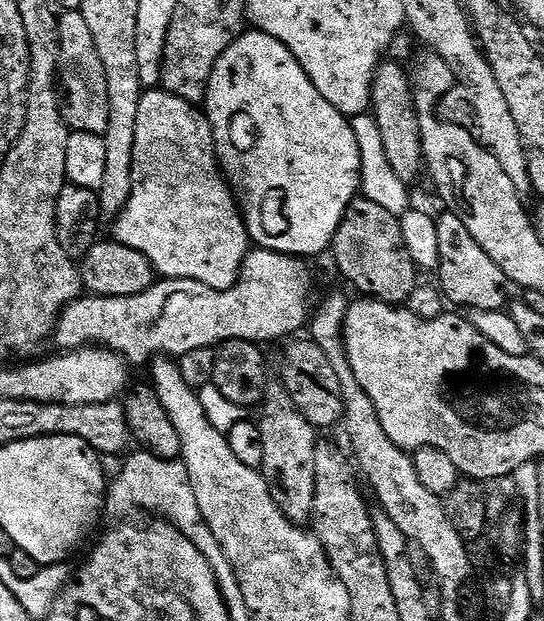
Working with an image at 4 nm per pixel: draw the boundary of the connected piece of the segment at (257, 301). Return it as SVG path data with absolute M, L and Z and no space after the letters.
M253 249L243 261L237 283L231 289L216 291L199 281L162 278L143 293L134 296L82 297L74 303L68 303L57 318L55 340L57 339L61 346L58 348L62 352L75 351L78 347L90 345L108 347L129 365L145 362L148 364L158 357L178 357L193 349L213 349L232 339L242 339L258 345L273 343L276 339L288 340L296 336L296 331L300 327L302 330L311 318L309 290L313 287L313 275L305 263L308 262L296 255L280 255L278 251Z

